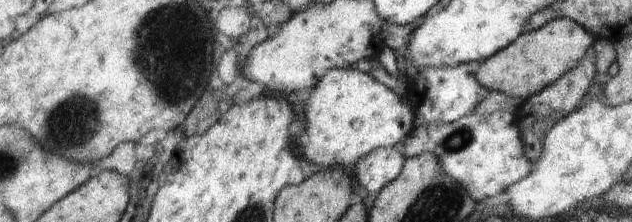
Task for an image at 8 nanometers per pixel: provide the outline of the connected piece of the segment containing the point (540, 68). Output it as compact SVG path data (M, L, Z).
M570 19L548 20L539 29L526 29L505 49L480 62L476 81L488 91L497 91L509 97L526 100L534 93L542 91L544 87L553 85L556 79L570 69L574 69L582 61L586 49L593 46L595 41L593 35Z

